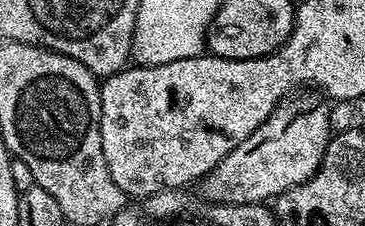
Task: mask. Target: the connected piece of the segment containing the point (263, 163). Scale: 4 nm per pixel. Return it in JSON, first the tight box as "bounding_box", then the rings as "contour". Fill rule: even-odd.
{"bounding_box":[204,114,332,205],"contour":[[[331,114],[316,115],[316,119],[300,119],[276,141],[260,145],[254,153],[248,155],[248,143],[244,151],[236,147],[204,179],[206,185],[205,200],[210,203],[239,205],[240,203],[266,203],[280,196],[284,191],[304,183],[313,175],[324,159],[324,151],[332,136]]]}

